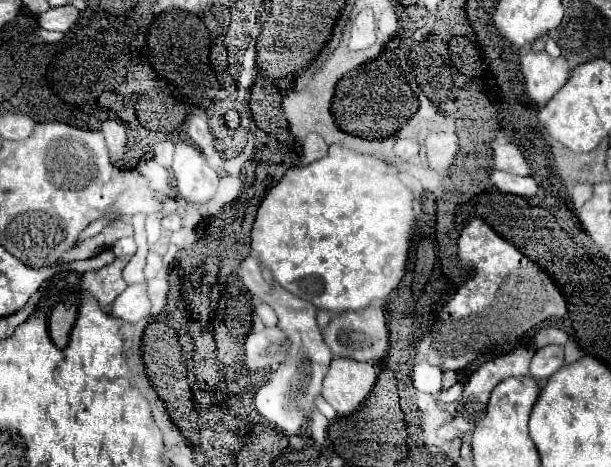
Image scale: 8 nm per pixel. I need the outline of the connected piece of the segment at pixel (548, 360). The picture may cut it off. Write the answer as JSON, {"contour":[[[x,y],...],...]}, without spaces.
{"contour":[[[543,346],[535,352],[531,360],[531,374],[535,378],[549,378],[563,366],[563,346]]]}

